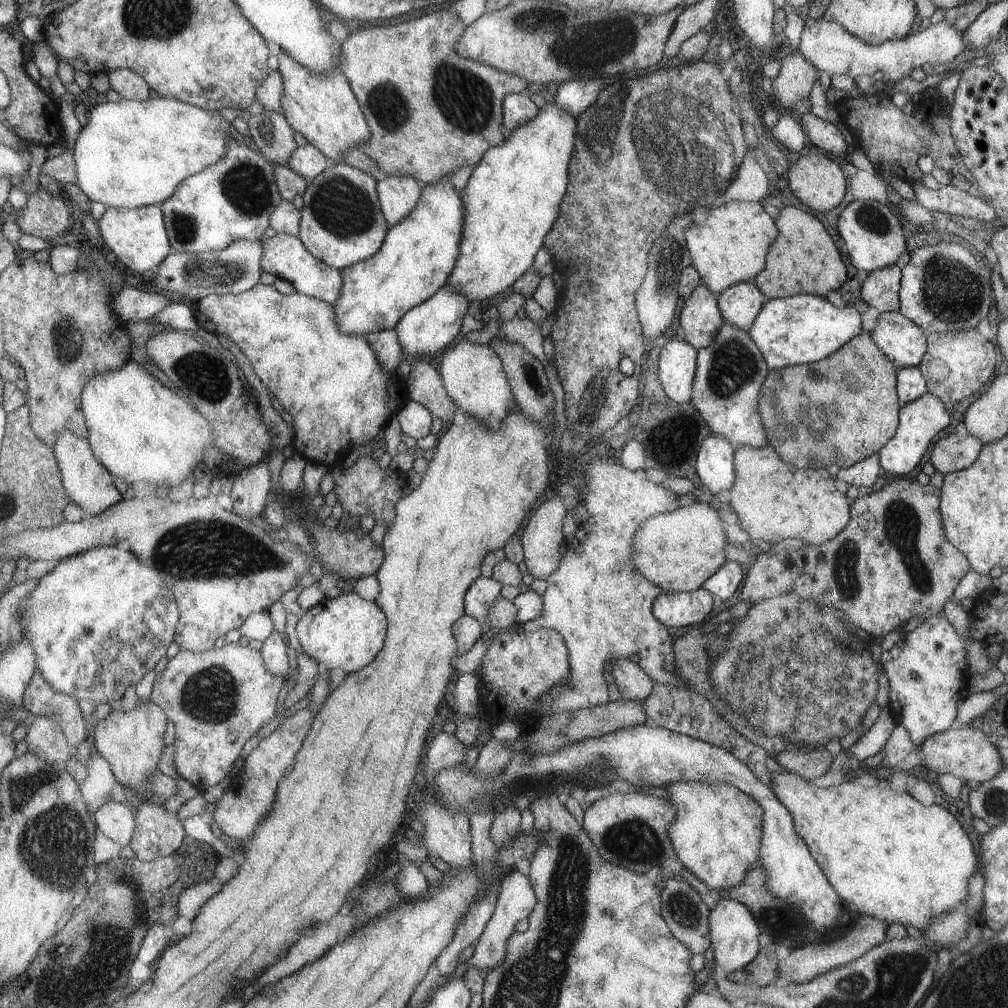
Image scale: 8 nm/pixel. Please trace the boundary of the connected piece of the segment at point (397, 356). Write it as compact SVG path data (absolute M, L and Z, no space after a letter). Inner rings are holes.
M395 328L371 332L365 335L365 340L374 349L375 356L378 357L379 366L383 368L383 372L394 373L398 368L398 364L404 358L401 344L399 344L397 334L395 334Z

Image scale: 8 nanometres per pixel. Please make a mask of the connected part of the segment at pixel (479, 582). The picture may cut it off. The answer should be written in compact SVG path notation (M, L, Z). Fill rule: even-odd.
M480 575L470 585L463 600L464 615L478 620L489 611L489 606L495 602L497 594L503 589L503 584L493 578Z

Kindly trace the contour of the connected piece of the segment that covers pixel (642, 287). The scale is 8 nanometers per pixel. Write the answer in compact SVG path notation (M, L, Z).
M685 212L685 214L675 216L675 219L671 220L666 228L663 228L658 239L652 243L649 249L649 255L646 257L646 275L643 276L642 284L639 284L634 293L638 320L643 326L643 336L647 336L647 340L661 336L661 332L665 332L667 327L671 326L673 314L675 314L675 302L678 298L679 274L683 268L692 265L684 237L685 228L689 228L691 224L689 213Z

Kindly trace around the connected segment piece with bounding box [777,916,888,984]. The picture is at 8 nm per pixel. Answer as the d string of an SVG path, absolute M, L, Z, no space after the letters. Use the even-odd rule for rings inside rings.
M867 916L865 922L857 923L857 926L855 926L849 934L845 934L843 938L831 940L831 942L827 942L827 944L823 944L823 942L807 944L807 946L803 946L803 948L799 948L799 950L789 952L787 958L783 958L783 960L777 962L777 974L779 974L779 977L789 978L791 983L794 984L808 982L811 978L819 976L819 974L825 974L827 970L831 970L831 968L835 968L835 966L843 966L843 964L847 964L847 962L851 962L851 960L856 960L874 945L884 941L887 927L888 923L885 922L885 920Z

